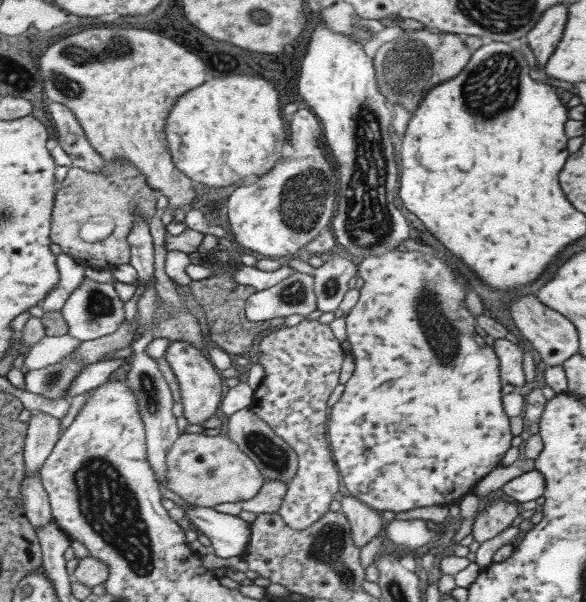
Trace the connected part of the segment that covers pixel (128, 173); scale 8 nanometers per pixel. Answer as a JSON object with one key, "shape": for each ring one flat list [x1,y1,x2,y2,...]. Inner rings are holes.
{"shape":[[128,159,107,161,100,173,73,166,57,189,51,239,61,251,84,264,99,267,130,264,129,237,134,223,139,218,151,221,157,211,157,203,150,199,153,191,146,175]]}

